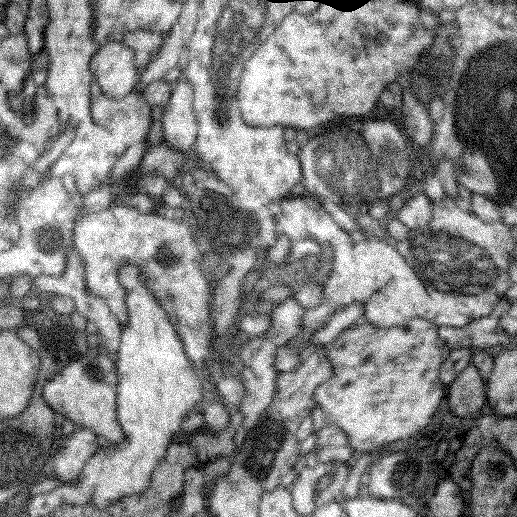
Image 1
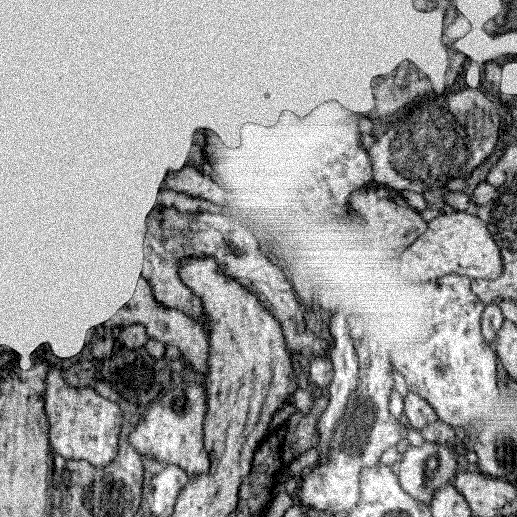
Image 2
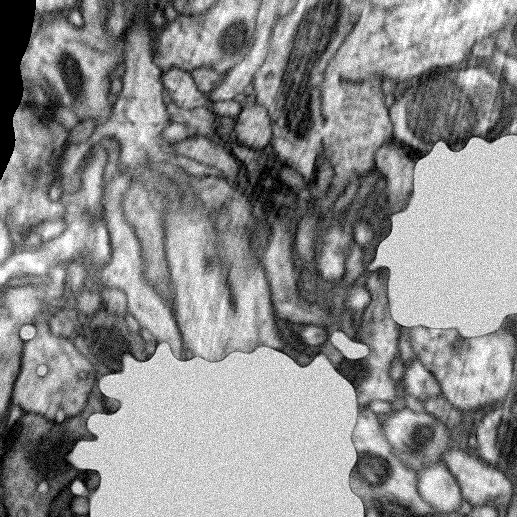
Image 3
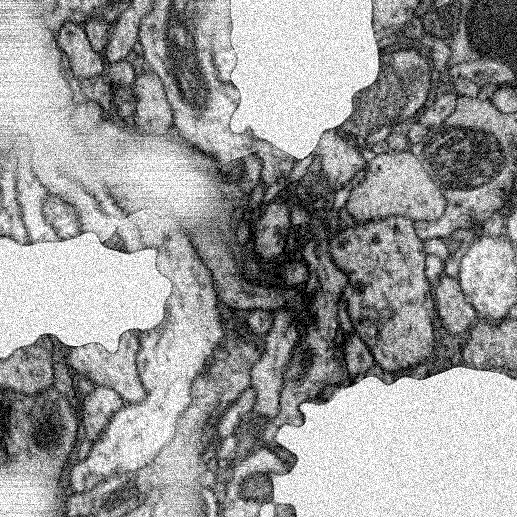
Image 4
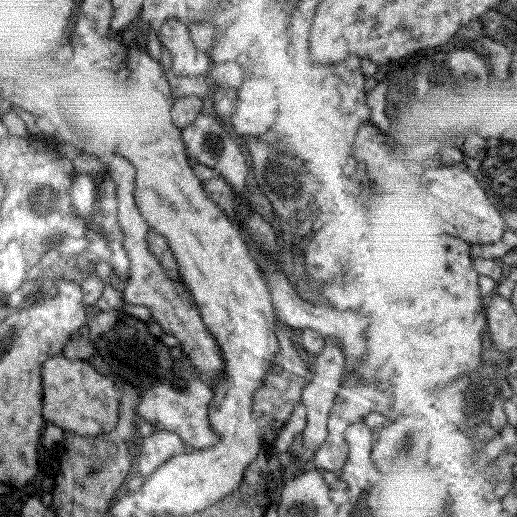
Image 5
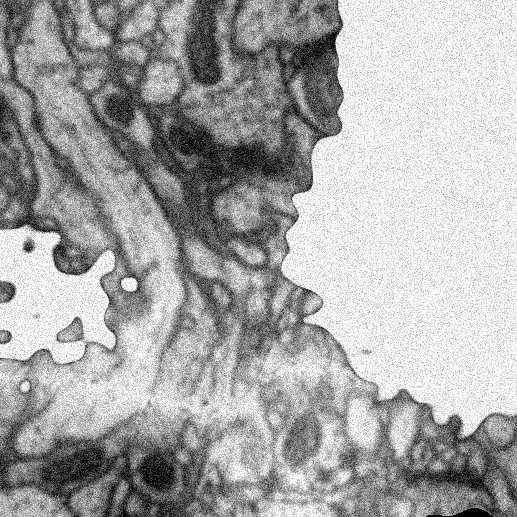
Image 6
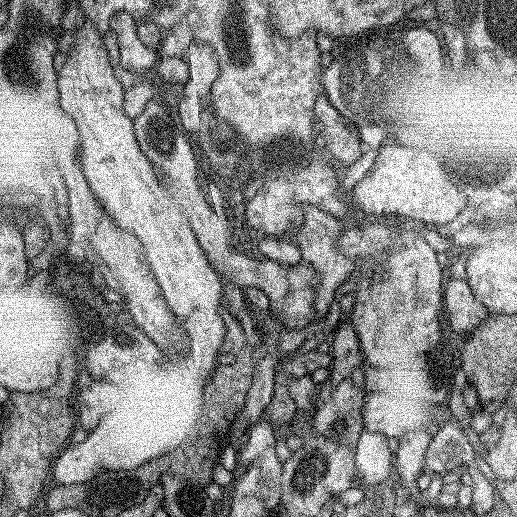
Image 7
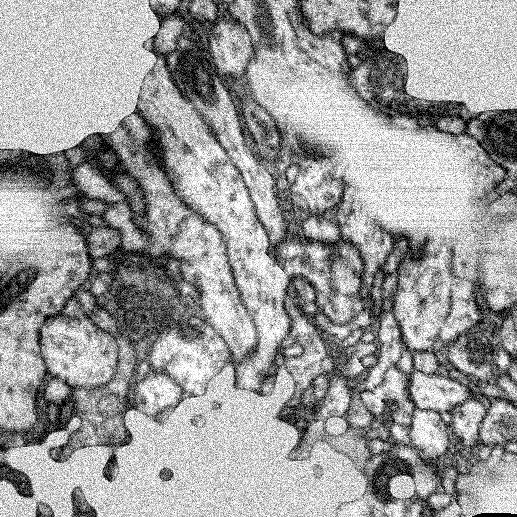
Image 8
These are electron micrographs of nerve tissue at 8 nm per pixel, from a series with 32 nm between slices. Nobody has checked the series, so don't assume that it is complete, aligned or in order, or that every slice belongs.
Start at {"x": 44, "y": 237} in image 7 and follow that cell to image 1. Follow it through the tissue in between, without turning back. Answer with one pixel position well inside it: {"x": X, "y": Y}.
{"x": 21, "y": 287}

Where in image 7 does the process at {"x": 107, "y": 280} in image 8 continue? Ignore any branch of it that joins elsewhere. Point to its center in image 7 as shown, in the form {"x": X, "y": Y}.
{"x": 40, "y": 281}

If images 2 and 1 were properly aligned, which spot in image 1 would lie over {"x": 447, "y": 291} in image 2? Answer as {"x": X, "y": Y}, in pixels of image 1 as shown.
{"x": 415, "y": 335}

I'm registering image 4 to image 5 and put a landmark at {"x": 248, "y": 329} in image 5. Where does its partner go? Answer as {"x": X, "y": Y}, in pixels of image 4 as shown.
{"x": 188, "y": 317}

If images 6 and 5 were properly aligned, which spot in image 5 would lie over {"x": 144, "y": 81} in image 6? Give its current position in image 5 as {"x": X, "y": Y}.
{"x": 238, "y": 108}

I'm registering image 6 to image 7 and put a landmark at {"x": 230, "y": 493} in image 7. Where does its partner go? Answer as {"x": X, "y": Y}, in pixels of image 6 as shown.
{"x": 201, "y": 461}

